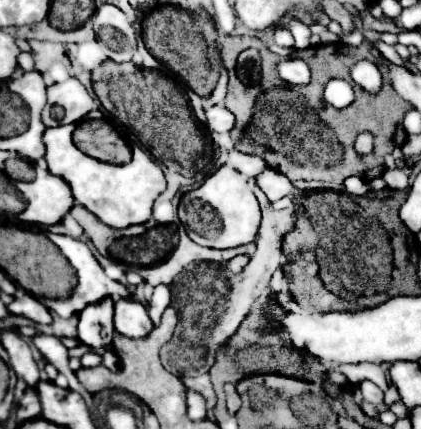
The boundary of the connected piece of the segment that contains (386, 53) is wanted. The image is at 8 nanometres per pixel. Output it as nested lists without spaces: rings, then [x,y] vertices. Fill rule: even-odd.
[[[377,41],[377,49],[379,49],[379,51],[383,53],[383,57],[387,57],[389,61],[393,61],[393,63],[397,63],[397,65],[405,65],[405,61],[397,55],[395,47],[391,47],[391,45],[383,43],[383,41]]]

